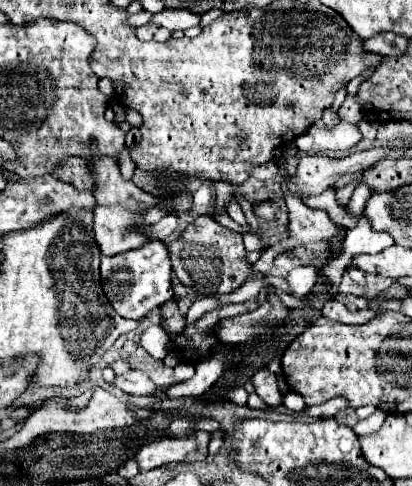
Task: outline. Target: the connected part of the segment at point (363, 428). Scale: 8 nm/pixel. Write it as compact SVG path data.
M376 409L375 412L363 419L363 421L359 421L355 427L353 427L353 431L357 433L357 435L367 435L367 433L373 433L373 431L377 431L381 425L385 422L385 413L380 409Z

